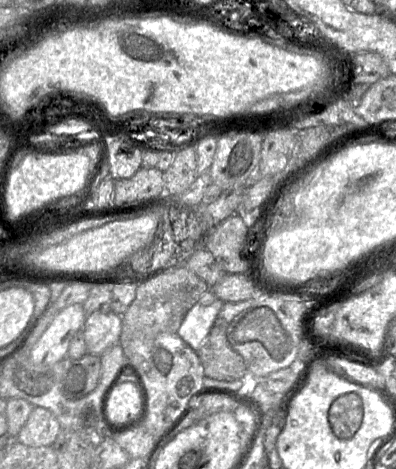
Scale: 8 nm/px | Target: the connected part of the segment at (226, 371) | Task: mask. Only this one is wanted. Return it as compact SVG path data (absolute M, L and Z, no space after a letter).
M254 300L224 303L208 336L196 351L206 377L226 382L249 379L243 358L229 346L226 329L236 315L253 303Z

